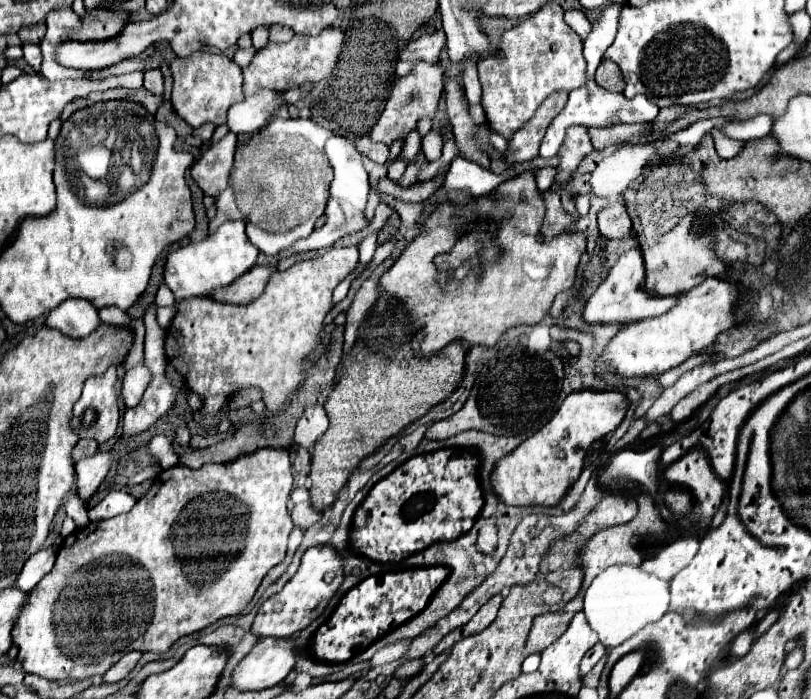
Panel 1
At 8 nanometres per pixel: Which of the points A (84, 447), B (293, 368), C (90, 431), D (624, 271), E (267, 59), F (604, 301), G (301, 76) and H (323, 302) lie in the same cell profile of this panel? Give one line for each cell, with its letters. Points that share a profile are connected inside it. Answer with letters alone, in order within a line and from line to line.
A
B H
C
D F
E G

